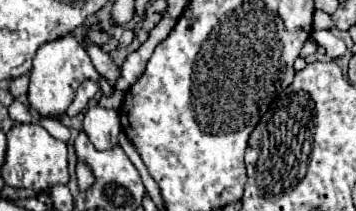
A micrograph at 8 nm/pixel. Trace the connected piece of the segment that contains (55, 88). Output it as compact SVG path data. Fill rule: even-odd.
M67 35L67 37L61 37L57 41L51 41L51 43L45 43L43 47L39 47L39 51L35 53L33 69L31 69L29 77L31 77L29 93L27 93L29 105L43 117L63 115L67 111L67 107L71 105L71 101L75 99L77 87L86 79L95 79L99 83L100 90L106 96L113 91L108 81L93 67L87 51L83 49L83 45L79 45L75 35Z

